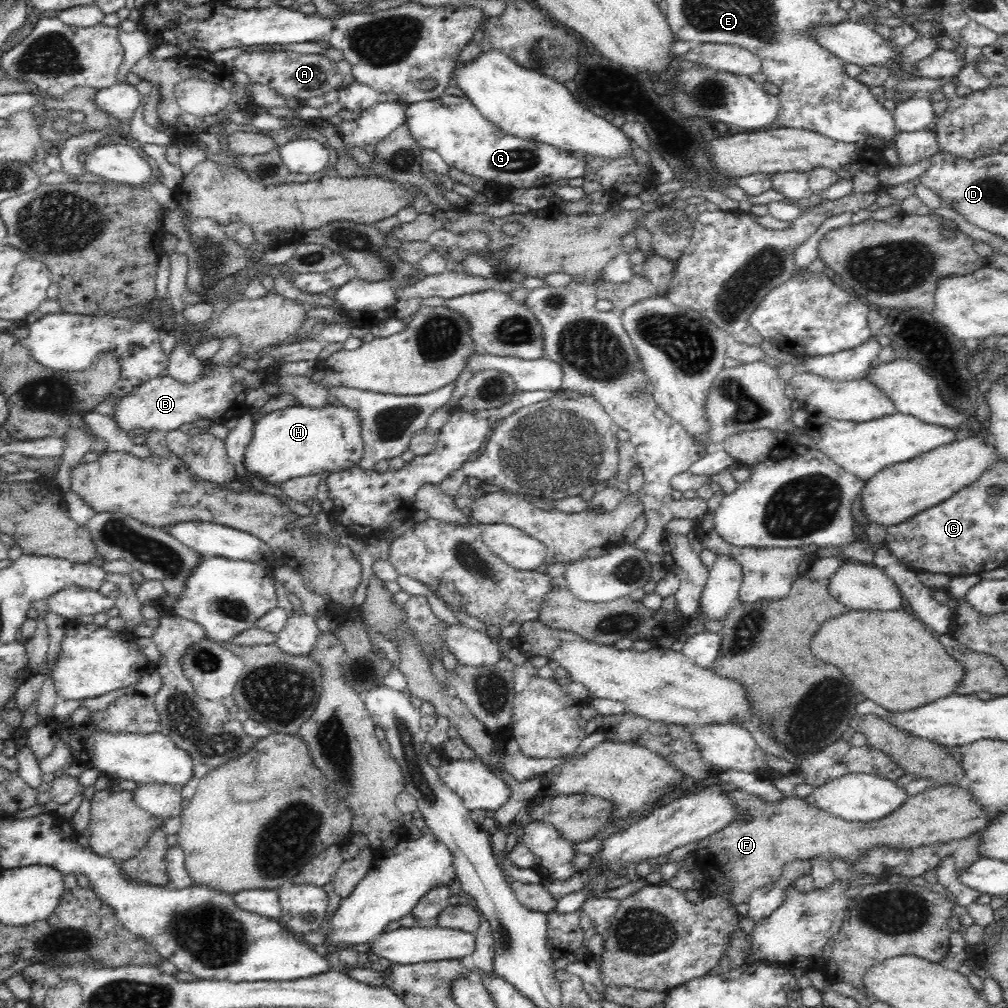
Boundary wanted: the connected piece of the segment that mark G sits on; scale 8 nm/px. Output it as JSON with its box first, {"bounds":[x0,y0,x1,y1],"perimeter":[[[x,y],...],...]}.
{"bounds":[405,93,586,189],"perimeter":[[[445,93],[438,99],[410,105],[406,110],[406,117],[405,122],[412,138],[423,149],[436,151],[447,166],[481,178],[488,183],[510,185],[513,189],[544,188],[551,183],[563,183],[571,179],[583,178],[585,174],[586,159],[584,156],[570,155],[569,152],[561,151],[549,144],[512,136],[489,122],[467,98],[458,98],[458,96],[450,96]]]}

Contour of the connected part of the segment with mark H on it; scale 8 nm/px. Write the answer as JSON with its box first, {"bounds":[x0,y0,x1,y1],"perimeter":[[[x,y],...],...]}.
{"bounds":[241,405,362,485],"perimeter":[[[292,405],[272,411],[254,422],[252,440],[246,446],[241,470],[274,485],[291,478],[320,474],[324,470],[333,473],[358,467],[362,456],[362,420],[357,411],[346,405],[318,408]]]}

